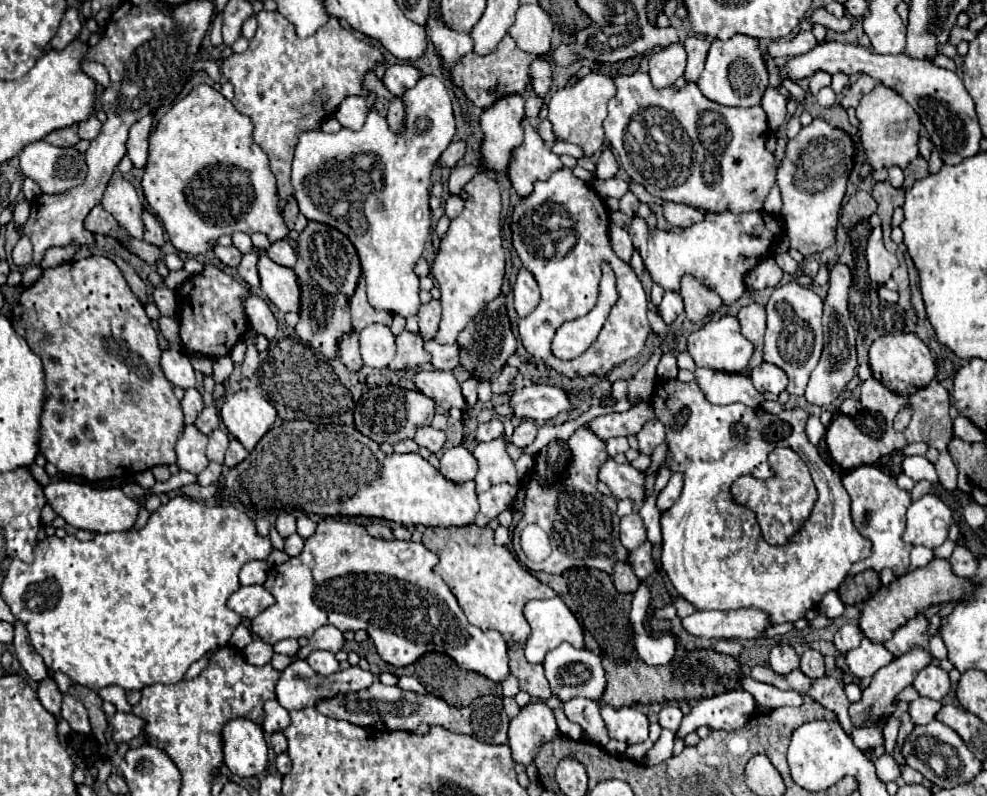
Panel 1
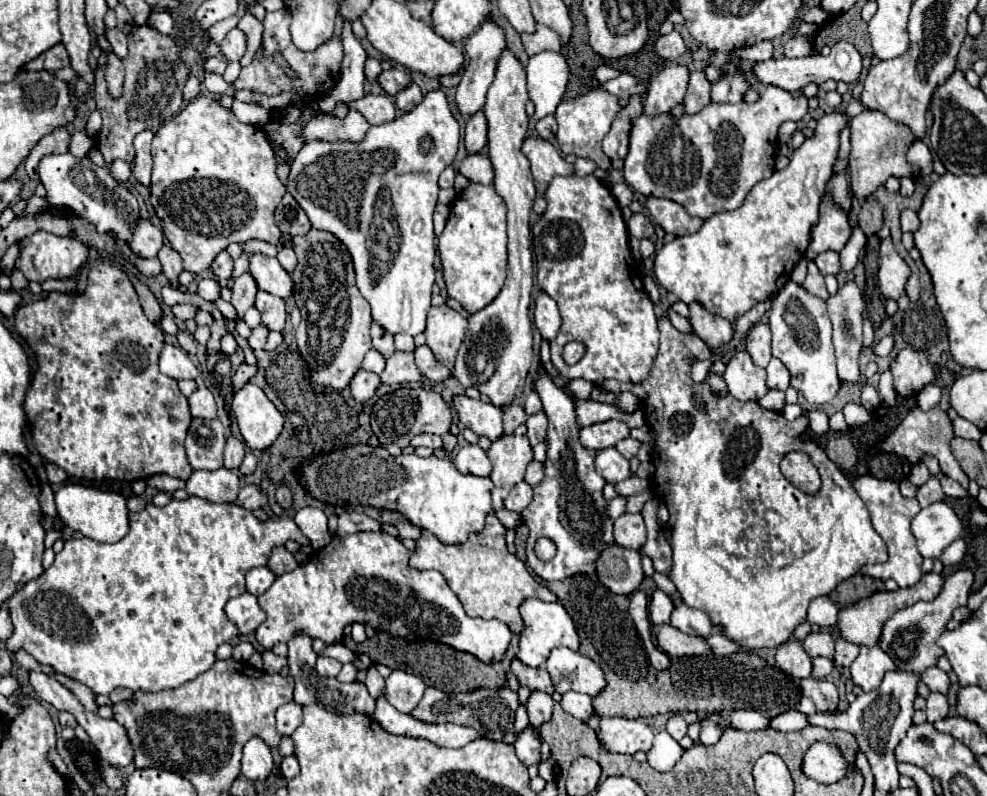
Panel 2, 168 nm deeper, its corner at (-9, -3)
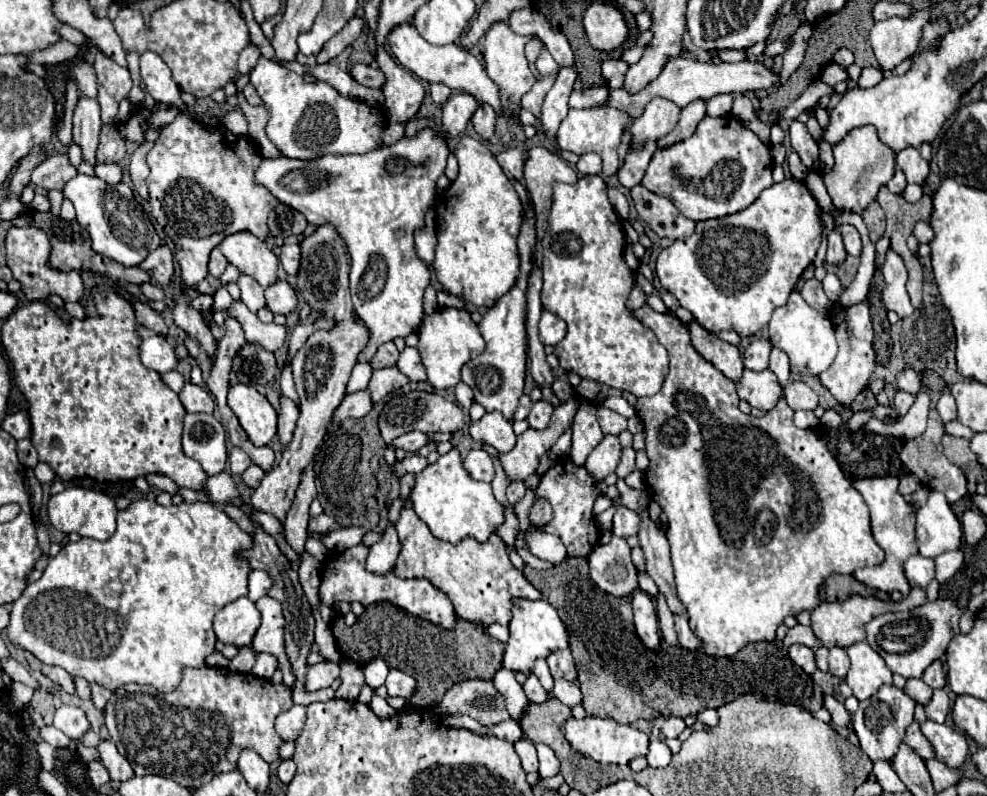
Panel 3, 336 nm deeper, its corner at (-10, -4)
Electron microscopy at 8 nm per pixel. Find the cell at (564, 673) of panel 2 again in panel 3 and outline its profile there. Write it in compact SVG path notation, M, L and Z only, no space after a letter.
M557 650L557 652L553 652L547 658L547 664L549 664L549 670L551 670L555 680L565 678L565 680L577 684L579 672L577 672L577 664L575 664L575 660L573 660L569 650Z

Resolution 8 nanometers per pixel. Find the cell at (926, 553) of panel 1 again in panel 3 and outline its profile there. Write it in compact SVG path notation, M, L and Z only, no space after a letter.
M917 554L905 562L905 574L913 586L925 588L935 578L935 564L931 558L923 558Z

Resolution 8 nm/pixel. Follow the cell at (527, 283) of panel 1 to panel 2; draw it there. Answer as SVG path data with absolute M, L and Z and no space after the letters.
M544 291L536 299L534 323L536 323L542 339L548 339L548 341L552 341L558 335L560 325L562 325L562 319L560 319L560 311L558 311L556 301L550 295L546 295Z

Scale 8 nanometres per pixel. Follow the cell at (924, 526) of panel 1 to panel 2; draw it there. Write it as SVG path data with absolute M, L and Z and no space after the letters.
M936 501L912 519L912 535L918 541L918 551L922 557L938 559L940 553L964 533L962 521L944 501Z

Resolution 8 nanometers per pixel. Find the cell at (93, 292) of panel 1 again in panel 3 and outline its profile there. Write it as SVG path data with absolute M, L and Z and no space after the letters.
M97 290L95 308L97 316L63 322L45 302L29 302L15 310L1 328L1 344L13 366L13 380L29 400L31 442L39 460L47 462L63 482L81 476L117 482L159 472L173 478L181 488L199 490L207 474L201 464L187 458L181 448L185 408L179 396L163 384L159 372L141 364L141 336L131 302L115 290Z

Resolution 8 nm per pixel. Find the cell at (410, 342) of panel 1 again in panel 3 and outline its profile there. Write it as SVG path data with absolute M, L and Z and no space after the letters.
M393 366L393 368L375 370L375 372L373 372L373 378L371 378L369 386L367 386L367 390L371 392L373 402L377 402L377 400L381 400L383 396L387 396L389 392L393 392L393 390L397 390L397 388L403 388L403 386L407 386L407 384L409 384L409 378L407 378L397 366Z

